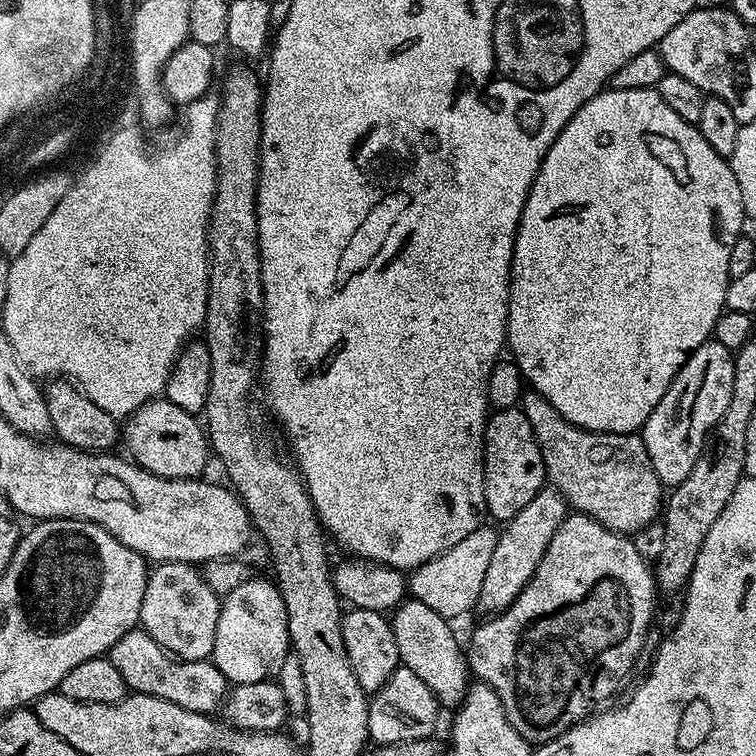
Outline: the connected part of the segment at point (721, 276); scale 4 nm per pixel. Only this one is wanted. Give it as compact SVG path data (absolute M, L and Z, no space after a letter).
M609 87L607 90L599 92L594 98L590 98L590 102L583 104L578 110L578 114L574 114L574 118L570 118L570 122L566 122L566 126L558 134L558 138L554 138L554 142L550 146L550 150L530 186L530 194L526 198L526 206L520 215L520 228L516 231L516 241L512 251L512 275L508 286L508 335L506 337L506 348L510 353L511 359L515 360L516 365L519 366L520 373L523 374L525 381L530 385L531 391L542 394L542 398L546 398L546 402L550 402L550 406L554 406L554 410L558 410L558 414L566 422L570 422L579 428L584 428L588 432L639 433L643 429L644 423L650 418L650 414L654 414L658 402L662 402L662 398L666 394L668 387L674 382L678 370L688 361L689 354L694 350L698 350L698 346L706 343L716 331L716 323L720 317L730 281L730 277L727 274L730 250L734 250L734 246L741 240L743 232L740 231L743 230L744 223L746 223L746 217L742 206L742 190L738 190L738 178L734 178L734 170L731 163L725 157L719 156L714 150L714 146L710 146L710 142L706 142L706 138L702 138L697 125L678 118L678 114L674 114L674 110L670 110L670 106L666 106L666 102L662 102L662 98L656 93L655 87L644 89L614 89Z

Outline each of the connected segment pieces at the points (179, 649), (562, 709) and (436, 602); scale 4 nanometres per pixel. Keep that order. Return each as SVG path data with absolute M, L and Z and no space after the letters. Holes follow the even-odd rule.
M157 563L148 573L140 624L144 631L178 660L207 660L214 650L222 600L190 564ZM188 600L196 600L196 608Z
M569 514L565 516L562 526L558 526L558 534L550 538L550 546L546 546L546 554L542 554L542 562L538 562L538 570L534 570L534 578L530 578L522 594L518 594L516 601L505 612L489 615L485 619L488 620L485 624L480 624L473 630L472 641L466 644L471 675L479 683L490 686L494 694L498 694L510 718L510 726L514 726L514 730L518 730L518 734L522 734L524 740L536 746L556 740L567 728L573 728L580 723L593 710L599 709L603 705L600 704L603 700L610 699L619 690L624 675L631 670L632 663L637 663L640 650L644 647L644 636L649 628L653 627L652 615L656 612L656 600L658 601L658 589L653 569L649 561L644 560L642 554L638 554L638 550L627 535L612 532L597 520L592 520L583 514Z
M488 526L466 534L458 546L450 546L441 556L435 556L430 562L415 569L410 576L410 596L418 602L426 602L434 614L445 618L464 616L473 611L478 590L482 590L482 578L486 578L486 569L490 567L490 557L494 554L497 533Z

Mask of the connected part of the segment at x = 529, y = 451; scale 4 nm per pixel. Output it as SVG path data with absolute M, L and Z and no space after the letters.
M523 407L497 408L489 415L484 425L484 503L487 515L493 516L497 522L514 518L518 510L522 510L546 486L544 463L538 442L534 438L534 430L530 430L530 418L526 418Z

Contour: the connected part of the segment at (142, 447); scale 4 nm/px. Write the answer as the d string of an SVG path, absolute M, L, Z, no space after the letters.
M167 398L148 400L137 412L127 417L122 424L122 444L128 447L127 455L141 468L150 470L162 478L178 478L179 480L191 480L199 477L200 472L210 460L210 445L208 434L203 423L196 421L193 413L182 410L182 406L174 406Z

